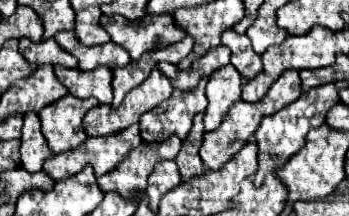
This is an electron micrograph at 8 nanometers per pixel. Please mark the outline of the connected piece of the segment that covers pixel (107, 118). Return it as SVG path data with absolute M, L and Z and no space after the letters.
M156 68L150 72L150 76L140 84L136 90L128 92L126 100L120 104L120 108L110 108L108 104L100 104L92 108L84 116L84 132L86 136L112 136L116 132L122 132L124 128L140 122L140 116L156 104L168 100L172 94L170 80L164 78Z

